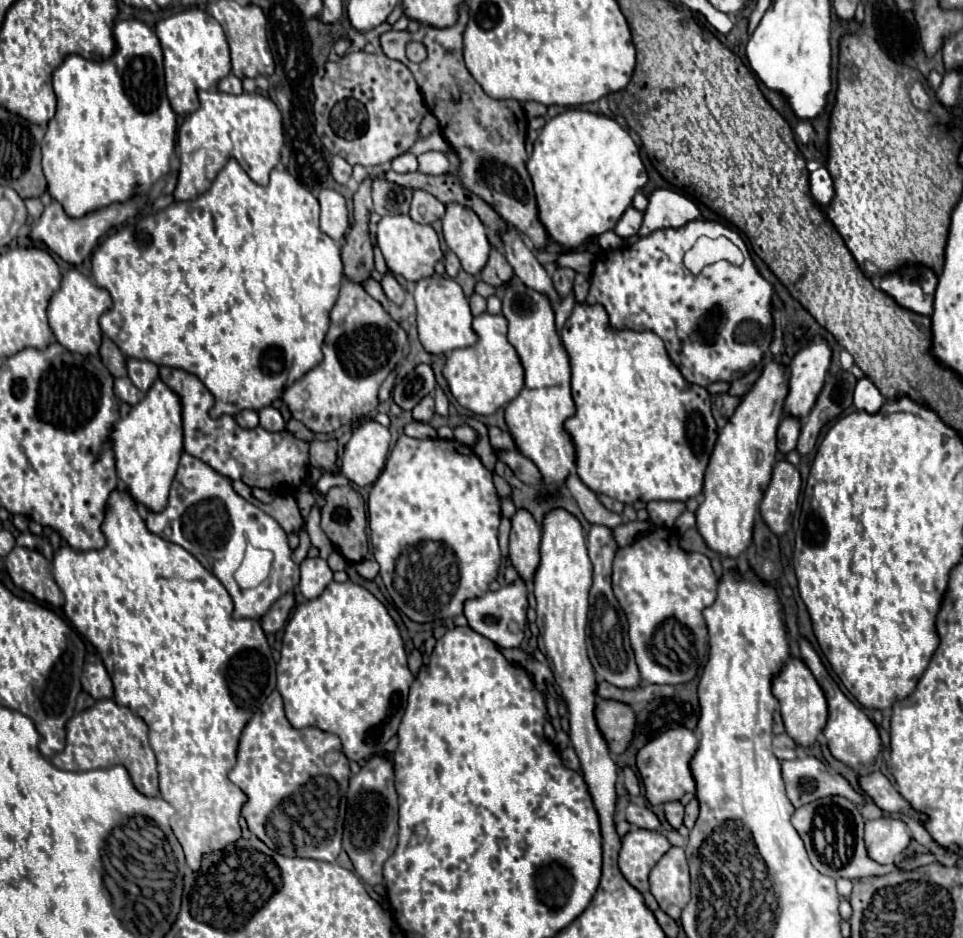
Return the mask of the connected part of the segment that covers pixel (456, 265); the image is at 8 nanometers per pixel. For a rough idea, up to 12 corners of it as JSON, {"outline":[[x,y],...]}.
{"outline":[[445,255],[446,274],[455,278],[461,269],[458,257]]}

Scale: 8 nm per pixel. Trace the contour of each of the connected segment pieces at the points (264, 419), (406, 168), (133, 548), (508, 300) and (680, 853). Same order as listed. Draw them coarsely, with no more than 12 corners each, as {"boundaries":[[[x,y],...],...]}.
{"boundaries":[[[275,407],[259,411],[259,425],[283,431],[285,419]],[[411,153],[397,155],[391,169],[397,173],[417,171],[417,159]],[[111,491],[61,541],[65,617],[147,723],[189,867],[241,837],[229,781],[275,689],[259,621]],[[523,283],[501,315],[525,373],[505,407],[519,451],[547,489],[575,447],[569,357],[547,295]],[[671,847],[651,869],[649,887],[675,921],[689,903],[683,847]]]}

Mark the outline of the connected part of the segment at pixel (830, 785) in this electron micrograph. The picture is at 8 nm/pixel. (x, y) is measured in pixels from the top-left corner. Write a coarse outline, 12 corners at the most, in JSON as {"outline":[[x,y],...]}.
{"outline":[[815,757],[781,761],[787,797],[801,807],[861,793]]}

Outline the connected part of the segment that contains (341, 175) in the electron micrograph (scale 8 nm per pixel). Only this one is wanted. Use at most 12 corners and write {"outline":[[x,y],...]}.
{"outline":[[333,155],[331,175],[347,183],[353,167],[343,157]]}

